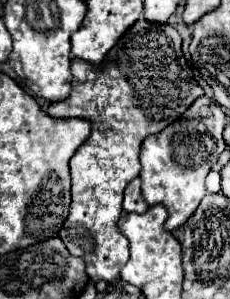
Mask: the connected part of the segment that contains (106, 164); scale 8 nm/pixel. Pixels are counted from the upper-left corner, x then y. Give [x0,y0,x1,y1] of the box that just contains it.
[48,18,204,282]

